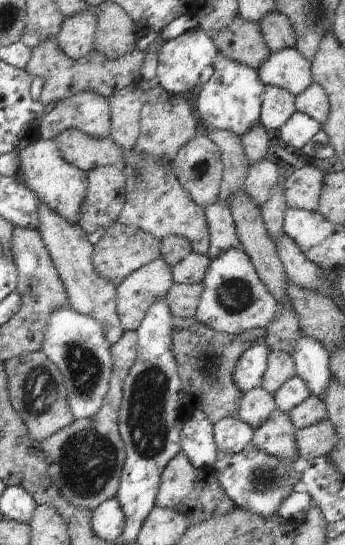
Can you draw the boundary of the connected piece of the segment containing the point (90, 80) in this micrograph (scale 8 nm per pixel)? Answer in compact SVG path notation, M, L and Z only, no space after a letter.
M51 38L40 42L32 49L31 58L24 69L31 76L39 76L44 81L39 98L44 104L61 101L83 91L94 92L107 98L118 90L134 84L134 78L138 76L146 53L133 49L119 58L110 59L103 53L93 50L82 59L72 59L60 49L57 40Z

